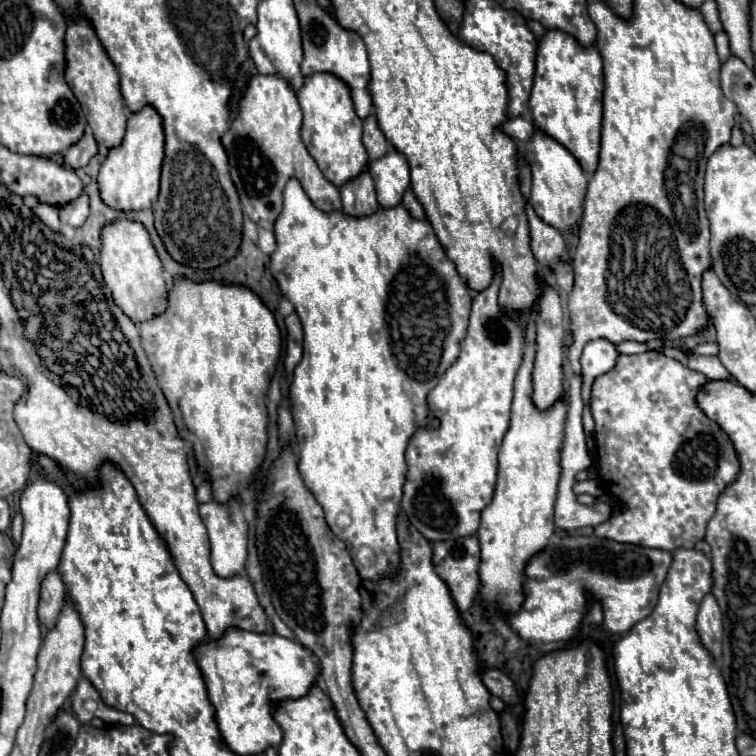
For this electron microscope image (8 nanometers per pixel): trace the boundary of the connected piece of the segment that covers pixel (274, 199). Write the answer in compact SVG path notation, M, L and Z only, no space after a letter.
M255 74L247 78L247 86L239 98L237 118L221 138L229 158L231 180L239 192L241 210L265 230L273 230L283 204L283 186L289 178L301 182L317 208L327 212L341 208L339 188L323 176L301 140L301 120L297 94L289 80L275 74Z

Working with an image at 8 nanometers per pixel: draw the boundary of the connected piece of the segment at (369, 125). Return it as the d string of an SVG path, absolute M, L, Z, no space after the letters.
M369 114L363 120L363 144L367 148L369 160L377 160L377 158L381 158L389 150L389 142L387 142L385 134L381 132L375 114Z

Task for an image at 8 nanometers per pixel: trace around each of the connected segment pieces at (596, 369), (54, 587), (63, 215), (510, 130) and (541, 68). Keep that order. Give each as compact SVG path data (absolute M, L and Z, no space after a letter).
M605 338L585 344L581 354L581 366L583 366L583 394L587 398L595 378L613 370L613 366L617 364L617 358L619 358L617 346Z
M53 570L41 582L41 594L39 594L39 606L37 606L39 620L47 628L51 628L53 622L57 620L63 600L65 600L65 584L61 580L61 574L57 570Z
M83 192L77 200L65 204L59 208L59 218L63 224L69 224L73 228L83 226L85 218L89 216L89 196Z
M513 118L507 120L505 124L499 126L499 130L503 130L509 138L513 138L515 142L525 142L527 138L533 136L533 124L525 118Z
M547 30L537 44L535 80L529 98L533 124L561 142L581 164L585 174L597 168L599 134L603 116L603 62L595 46L583 48L563 30Z

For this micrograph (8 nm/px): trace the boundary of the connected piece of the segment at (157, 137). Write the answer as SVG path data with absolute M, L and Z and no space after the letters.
M147 104L139 112L131 112L123 142L115 148L109 148L109 154L101 164L99 190L103 202L121 212L151 208L153 200L159 194L159 176L163 158L165 158L163 118L153 106Z

